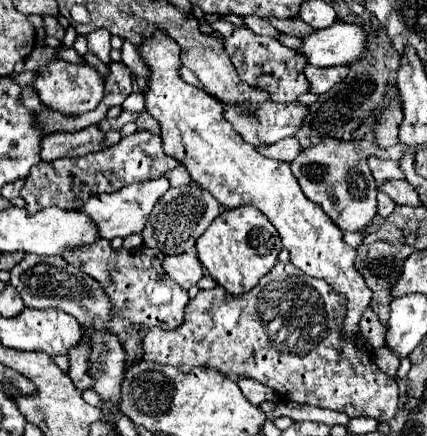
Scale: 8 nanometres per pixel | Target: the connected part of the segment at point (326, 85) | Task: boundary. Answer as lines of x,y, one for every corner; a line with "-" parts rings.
307,64
305,66
305,78
309,82
309,92
323,94
331,90
335,84
339,84
347,76
347,66
331,66
331,68
317,68

